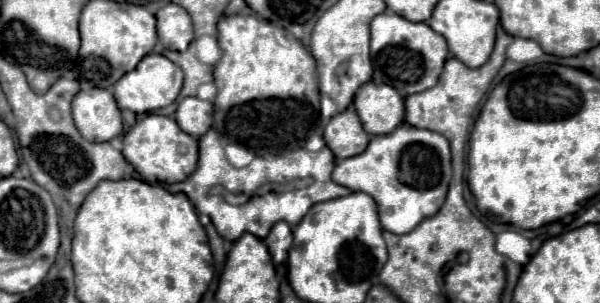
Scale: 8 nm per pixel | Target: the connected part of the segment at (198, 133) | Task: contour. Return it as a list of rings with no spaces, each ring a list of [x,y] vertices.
[[[184,97],[174,113],[176,123],[192,137],[202,137],[212,125],[214,105],[198,97]]]

